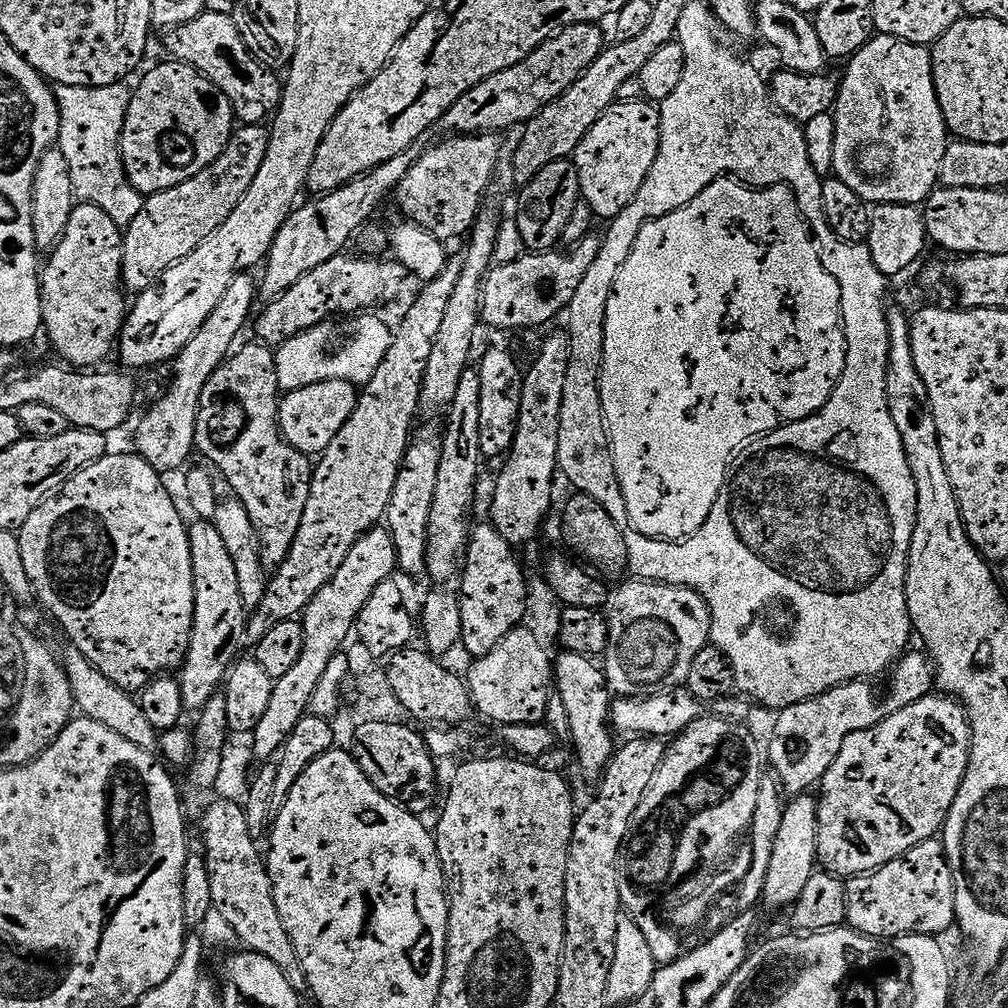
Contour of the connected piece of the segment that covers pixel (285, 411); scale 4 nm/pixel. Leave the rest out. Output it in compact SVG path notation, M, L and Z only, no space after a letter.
M329 379L286 392L280 403L280 429L284 439L309 458L322 455L343 424L354 416L358 399L357 387L342 379Z

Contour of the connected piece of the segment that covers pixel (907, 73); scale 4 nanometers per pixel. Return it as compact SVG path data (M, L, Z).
M873 35L866 46L862 46L847 61L848 73L840 84L840 97L836 100L836 153L832 156L831 171L835 179L844 183L848 190L858 194L865 204L875 206L878 204L910 204L920 206L927 201L928 197L936 191L942 180L944 171L944 159L948 153L950 133L948 124L944 121L942 106L938 102L938 94L934 86L934 70L932 69L932 53L923 44L911 44L905 40L899 40L893 36Z

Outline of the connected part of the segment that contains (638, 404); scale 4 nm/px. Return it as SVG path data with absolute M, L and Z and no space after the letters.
M720 182L715 188L716 192L709 191L708 197L697 198L677 209L678 214L672 214L672 220L664 218L664 224L656 224L652 220L652 228L638 234L631 252L624 257L624 264L616 273L605 308L598 386L608 431L608 446L621 484L622 497L626 500L630 525L640 531L641 537L650 540L672 542L677 539L676 532L695 534L701 531L712 514L712 507L716 505L712 496L716 496L716 488L720 488L721 476L725 474L724 469L730 466L732 454L740 451L741 444L750 436L775 433L789 426L795 417L804 417L812 409L817 409L818 404L825 401L843 368L841 341L844 339L844 327L841 324L839 282L830 268L828 270L824 265L825 257L792 189L768 186L763 190L753 190L740 182Z

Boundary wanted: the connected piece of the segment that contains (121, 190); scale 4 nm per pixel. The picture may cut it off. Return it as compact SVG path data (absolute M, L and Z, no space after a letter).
M121 82L119 84L111 84L108 87L102 88L88 88L88 87L66 87L64 85L59 85L55 89L56 93L56 103L59 106L60 110L60 136L57 140L59 150L63 152L66 162L68 162L69 174L71 178L71 186L73 188L73 193L80 199L80 197L87 203L90 203L93 207L100 209L106 214L110 215L110 218L114 223L119 225L121 228L126 228L128 225L132 223L132 221L136 220L143 213L143 195L137 191L135 187L129 182L125 170L122 166L122 156L120 152L120 143L122 139L122 133L124 130L124 123L126 121L126 116L129 108L129 102L131 98L131 87L128 84Z

